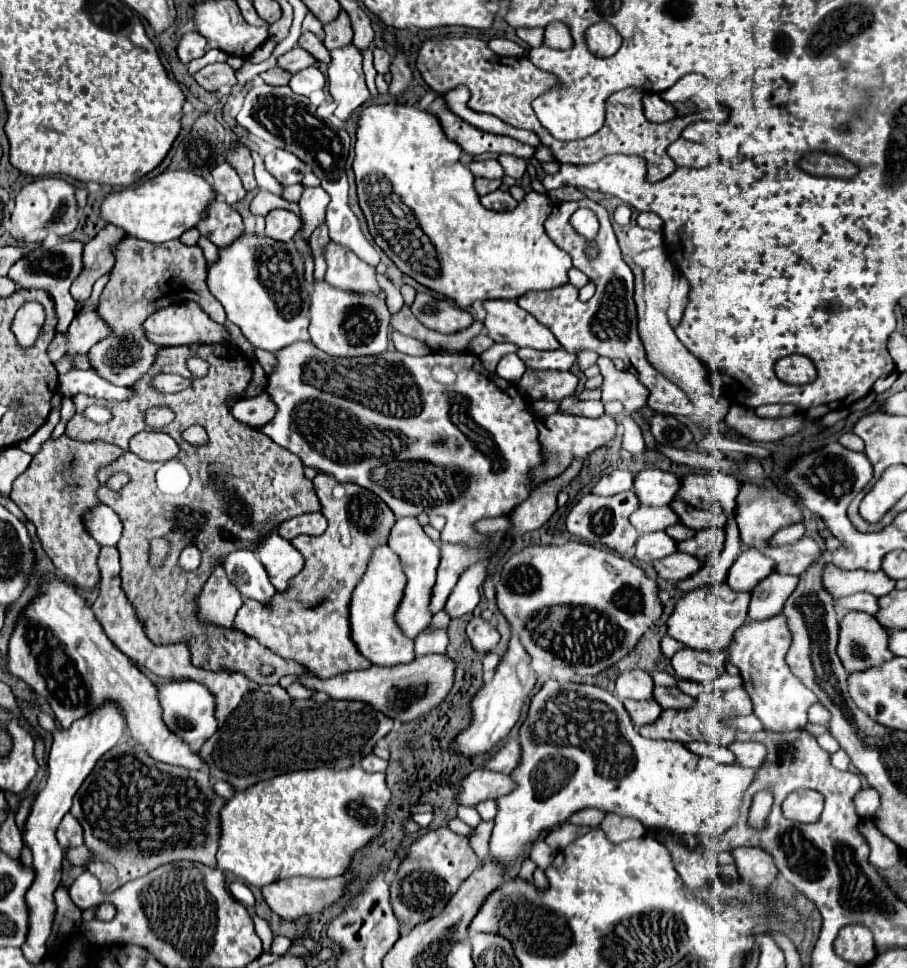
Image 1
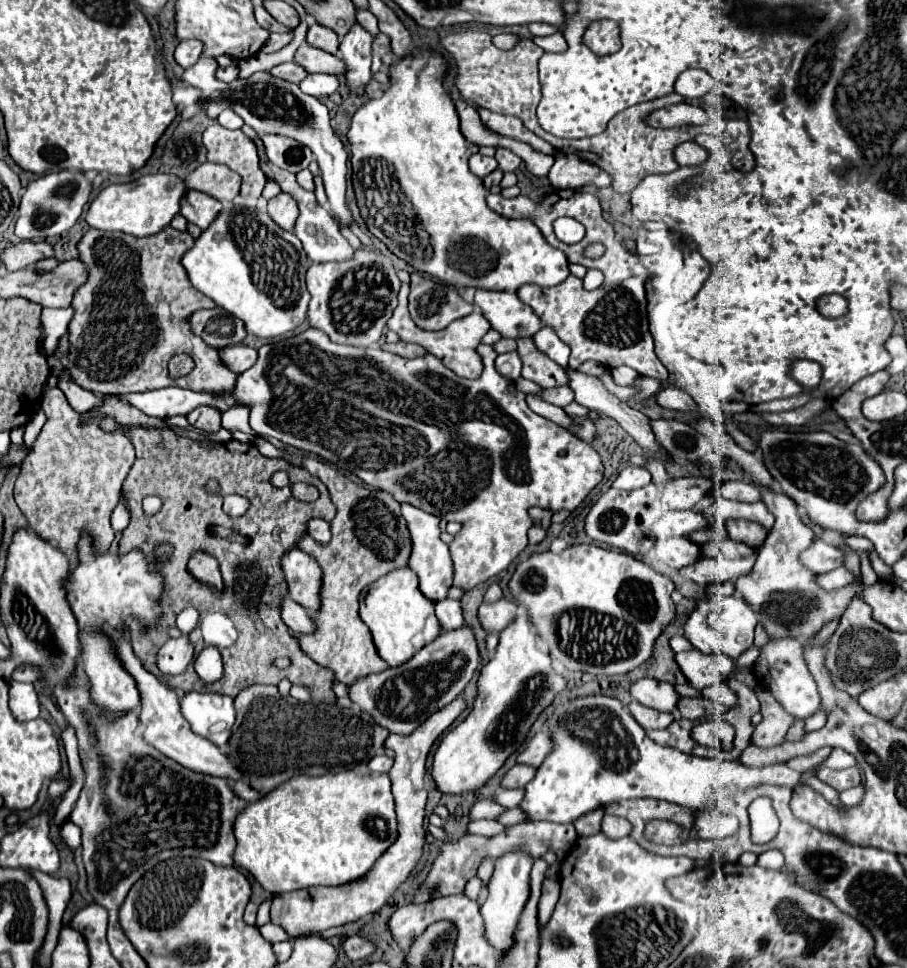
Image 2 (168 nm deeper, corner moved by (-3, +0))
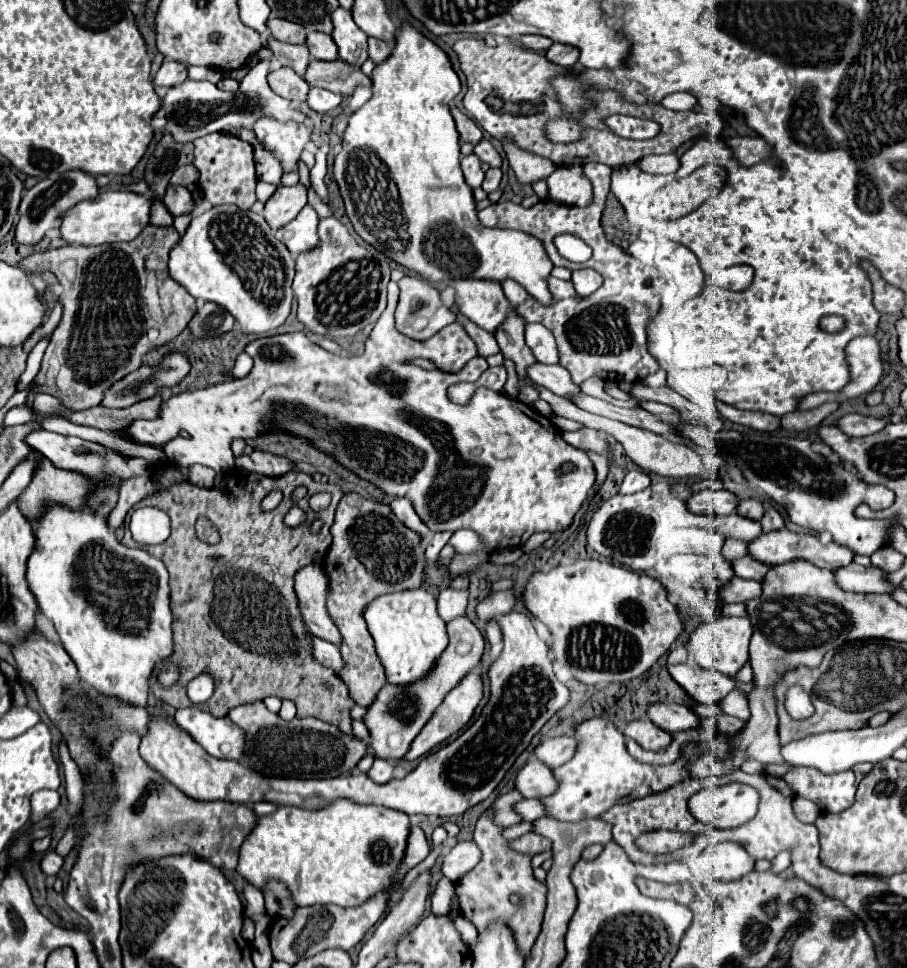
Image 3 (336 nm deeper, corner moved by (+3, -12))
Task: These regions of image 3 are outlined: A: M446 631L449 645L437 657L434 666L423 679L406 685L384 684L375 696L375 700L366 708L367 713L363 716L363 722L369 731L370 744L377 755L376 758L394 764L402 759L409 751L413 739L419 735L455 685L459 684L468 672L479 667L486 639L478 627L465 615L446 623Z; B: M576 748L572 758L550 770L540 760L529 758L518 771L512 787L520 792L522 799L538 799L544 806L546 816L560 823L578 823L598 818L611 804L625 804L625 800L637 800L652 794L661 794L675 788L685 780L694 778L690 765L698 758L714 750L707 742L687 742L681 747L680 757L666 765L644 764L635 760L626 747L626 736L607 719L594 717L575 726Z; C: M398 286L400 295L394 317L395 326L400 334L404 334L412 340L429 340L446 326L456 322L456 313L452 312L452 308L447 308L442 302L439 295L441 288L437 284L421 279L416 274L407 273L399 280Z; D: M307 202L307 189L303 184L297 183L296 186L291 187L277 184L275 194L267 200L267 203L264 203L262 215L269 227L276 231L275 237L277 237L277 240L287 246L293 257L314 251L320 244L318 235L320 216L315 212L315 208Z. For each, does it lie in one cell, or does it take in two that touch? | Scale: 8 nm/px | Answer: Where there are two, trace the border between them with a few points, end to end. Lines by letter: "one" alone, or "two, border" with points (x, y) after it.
A: one
B: two, border (552, 771), (551, 774), (557, 784), (555, 790), (548, 795), (537, 798)
C: one
D: two, border (307, 204), (289, 223), (275, 230)

